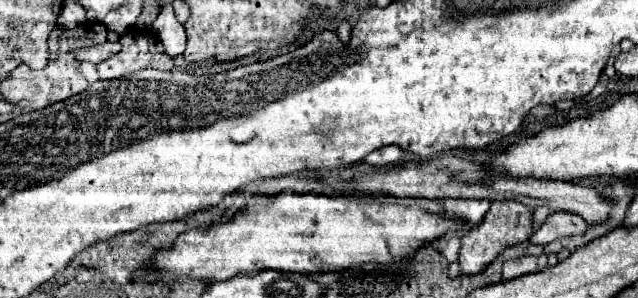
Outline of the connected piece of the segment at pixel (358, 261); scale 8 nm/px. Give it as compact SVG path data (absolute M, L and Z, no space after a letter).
M278 194L278 196L252 196L248 210L238 212L232 220L208 226L206 230L188 230L180 234L174 248L162 250L154 256L152 272L166 280L178 280L190 276L196 280L228 280L238 274L256 276L262 270L282 270L300 274L338 272L358 268L362 264L388 264L406 256L414 256L420 246L444 238L448 232L462 230L464 220L456 220L446 214L432 214L418 206L378 204L378 202L356 202L348 198L330 198L322 194Z

